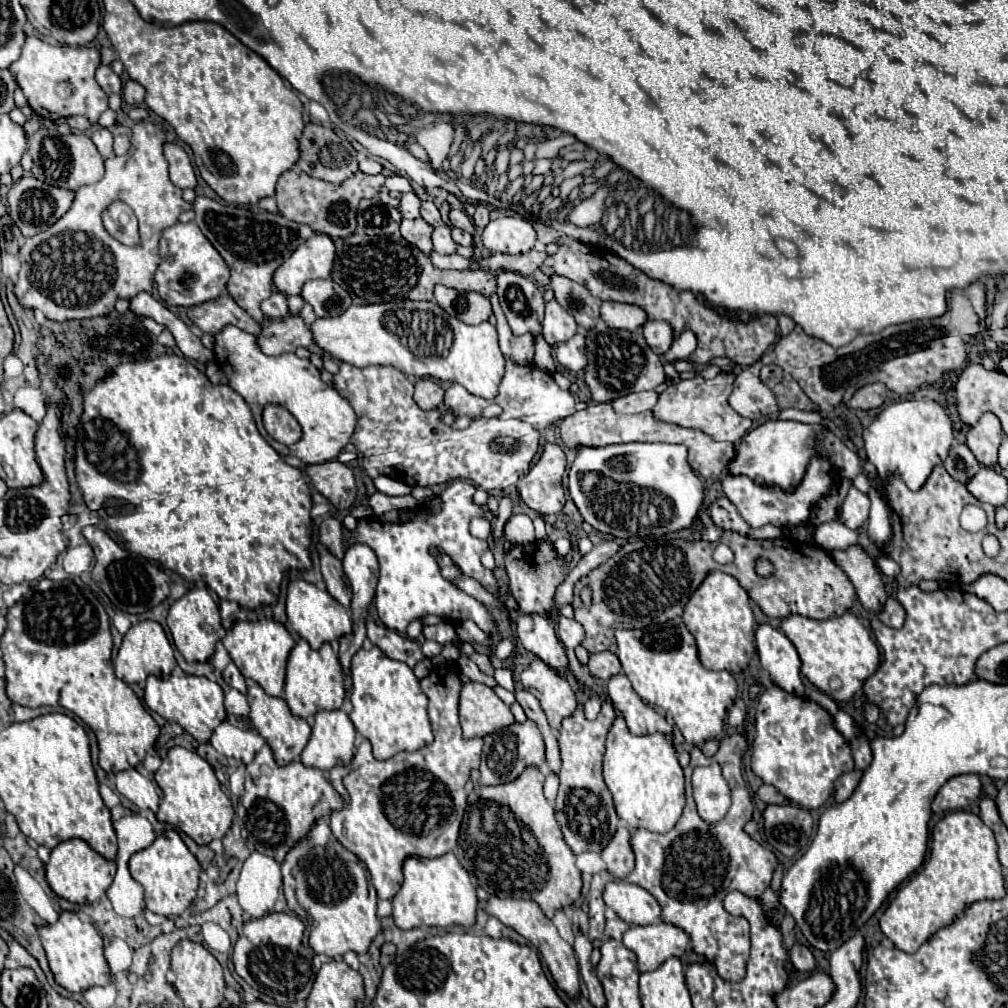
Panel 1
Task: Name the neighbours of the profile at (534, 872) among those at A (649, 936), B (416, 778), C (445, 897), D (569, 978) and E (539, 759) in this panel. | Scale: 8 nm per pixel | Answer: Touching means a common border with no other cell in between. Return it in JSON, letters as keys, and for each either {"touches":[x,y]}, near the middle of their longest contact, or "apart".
{"A":"apart","B":{"touches":[461,821]},"C":{"touches":[465,869]},"D":{"touches":[524,899]},"E":{"touches":[515,778]}}

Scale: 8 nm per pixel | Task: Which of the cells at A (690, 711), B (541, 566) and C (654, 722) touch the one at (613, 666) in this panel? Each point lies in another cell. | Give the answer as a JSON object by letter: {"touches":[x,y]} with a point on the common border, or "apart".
{"A":{"touches":[619,661]},"B":"apart","C":{"touches":[614,675]}}

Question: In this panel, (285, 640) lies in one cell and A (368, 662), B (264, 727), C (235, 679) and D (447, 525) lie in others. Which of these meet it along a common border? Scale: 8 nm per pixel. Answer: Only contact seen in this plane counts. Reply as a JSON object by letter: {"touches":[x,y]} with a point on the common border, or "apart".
{"A":"apart","B":{"touches":[262,688]},"C":{"touches":[238,669]},"D":"apart"}

